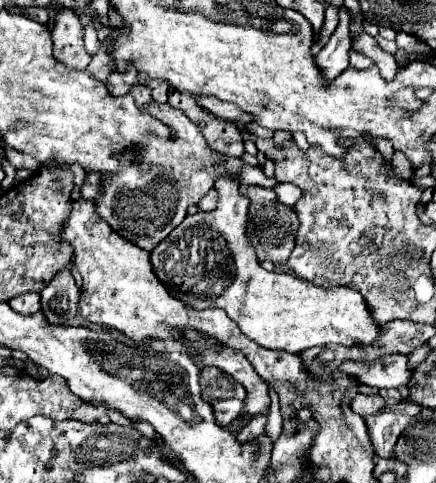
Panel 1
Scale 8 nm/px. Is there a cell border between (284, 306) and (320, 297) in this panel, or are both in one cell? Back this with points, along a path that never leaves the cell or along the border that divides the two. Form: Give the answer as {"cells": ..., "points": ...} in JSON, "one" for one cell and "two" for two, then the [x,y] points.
{"cells":"one","points":[[302,310]]}

